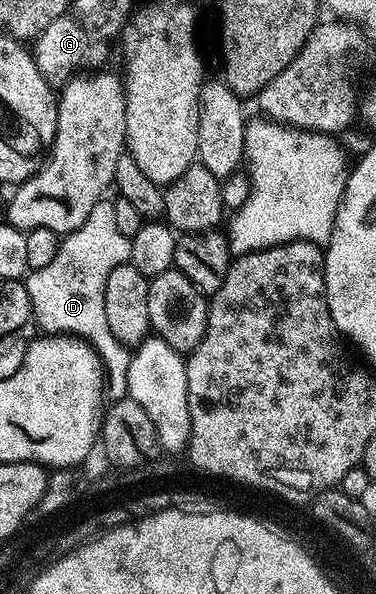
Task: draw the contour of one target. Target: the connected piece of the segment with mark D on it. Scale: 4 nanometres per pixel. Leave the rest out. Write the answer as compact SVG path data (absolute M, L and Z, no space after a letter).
M105 199L94 205L86 217L82 227L67 234L59 242L57 254L46 267L31 270L27 274L24 286L30 295L32 316L35 324L41 325L48 335L71 335L88 342L95 349L106 370L106 389L113 398L128 396L128 372L132 362L129 346L118 343L114 339L114 331L110 331L110 323L106 323L106 279L110 279L110 271L119 265L127 265L132 260L132 239L121 235L116 228L115 207L113 200Z

